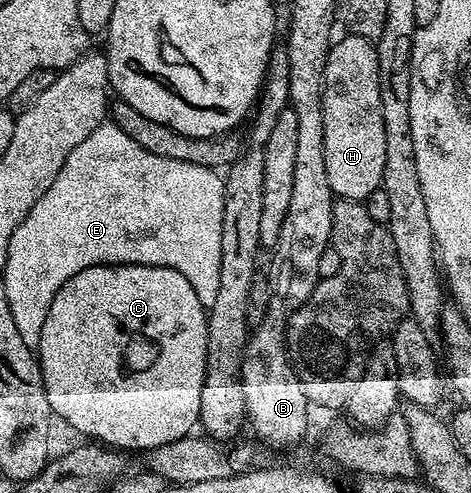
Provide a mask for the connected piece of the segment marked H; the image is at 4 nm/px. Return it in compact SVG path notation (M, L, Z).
M342 34L341 40L329 48L323 73L323 157L327 160L327 181L338 200L363 201L377 191L383 181L385 164L385 134L383 134L383 105L379 101L379 57L370 40Z

